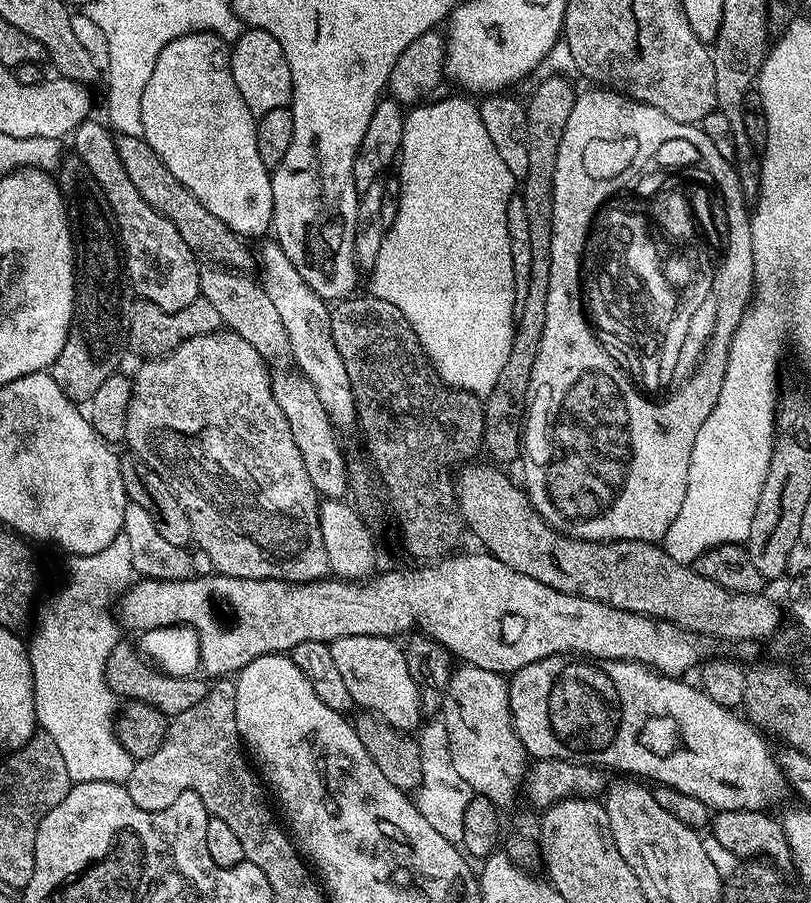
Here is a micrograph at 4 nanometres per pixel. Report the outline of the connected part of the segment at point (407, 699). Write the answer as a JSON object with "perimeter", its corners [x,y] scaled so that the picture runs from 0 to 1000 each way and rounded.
{"perimeter":[[[428,704],[417,707],[407,712],[407,724],[412,724],[412,734],[422,745],[427,760],[432,763],[432,773],[440,785],[459,788],[471,795],[481,804],[493,811],[507,812],[520,802],[518,786],[518,770],[515,760],[510,760],[510,751],[506,751],[506,738],[501,738],[498,719],[487,708],[477,704]]]}

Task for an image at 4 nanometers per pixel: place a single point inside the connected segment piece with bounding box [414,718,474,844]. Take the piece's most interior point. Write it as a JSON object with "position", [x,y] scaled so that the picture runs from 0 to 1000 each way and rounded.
{"position":[545,884]}

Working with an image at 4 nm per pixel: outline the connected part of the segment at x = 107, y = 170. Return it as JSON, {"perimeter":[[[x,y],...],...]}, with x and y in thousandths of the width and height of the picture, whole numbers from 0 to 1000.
{"perimeter":[[[118,131],[102,133],[92,146],[88,147],[88,167],[104,181],[106,188],[111,188],[116,202],[121,202],[121,206],[136,228],[138,240],[143,247],[143,260],[148,264],[157,313],[160,316],[162,322],[163,319],[168,322],[166,327],[171,331],[184,332],[190,339],[206,346],[226,343],[228,339],[234,339],[234,334],[248,331],[248,296],[244,293],[244,285],[240,279],[234,277],[234,272],[229,272],[229,268],[224,268],[224,259],[219,259],[219,255],[215,255],[215,250],[208,244],[200,241],[200,237],[191,235],[178,223],[175,215],[170,215],[170,210],[165,210],[165,202],[160,202],[160,197],[155,194],[155,188],[145,175],[139,147],[125,134],[123,137]]]}

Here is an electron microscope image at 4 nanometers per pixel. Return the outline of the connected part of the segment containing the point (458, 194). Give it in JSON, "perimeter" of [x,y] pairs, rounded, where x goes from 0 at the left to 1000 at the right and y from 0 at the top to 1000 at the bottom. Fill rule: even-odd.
{"perimeter":[[[562,105],[567,106],[552,106],[549,111],[533,109],[527,113],[514,114],[499,127],[491,174],[491,186],[493,182],[491,235],[483,250],[472,258],[469,267],[464,292],[456,299],[456,306],[459,306],[456,323],[457,327],[475,331],[476,334],[482,334],[485,339],[491,339],[491,343],[496,343],[496,348],[506,357],[510,368],[515,370],[515,377],[523,385],[523,390],[527,391],[528,399],[538,408],[540,415],[547,420],[549,425],[556,426],[557,430],[570,430],[580,436],[599,441],[604,436],[604,432],[609,432],[609,423],[614,423],[614,413],[619,411],[624,396],[629,396],[629,383],[634,379],[634,370],[636,369],[639,338],[636,318],[634,317],[633,290],[629,283],[629,261],[625,258],[624,235],[625,226],[637,212],[639,202],[629,193],[629,187],[620,182],[619,175],[609,162],[609,156],[604,154],[604,148],[599,145],[599,140],[594,140],[594,131],[588,116],[581,115],[577,112],[581,110],[576,105]]]}

